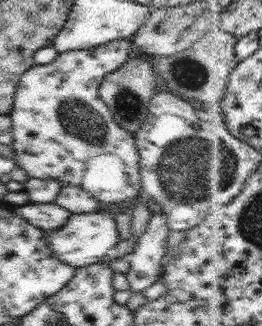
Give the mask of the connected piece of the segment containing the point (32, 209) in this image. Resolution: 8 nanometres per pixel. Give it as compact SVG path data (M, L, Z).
M30 202L19 206L17 212L26 219L28 223L32 223L46 232L51 232L64 226L66 220L70 217L70 214L72 214L67 209L64 209L64 207L60 207L56 202Z

